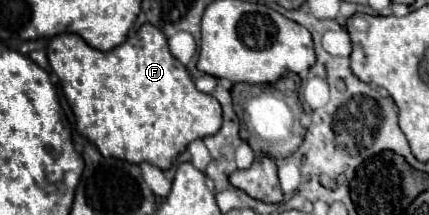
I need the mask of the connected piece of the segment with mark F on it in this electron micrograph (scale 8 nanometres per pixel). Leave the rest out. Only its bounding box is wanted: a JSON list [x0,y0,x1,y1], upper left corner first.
[46,25,222,169]

